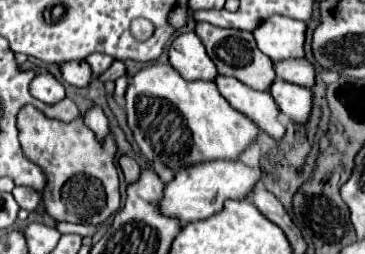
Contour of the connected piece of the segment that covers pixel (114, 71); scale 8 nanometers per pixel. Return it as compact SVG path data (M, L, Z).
M114 60L114 62L112 62L112 66L108 68L108 72L100 74L100 76L98 76L98 80L100 80L100 82L108 82L108 80L112 80L112 82L114 82L114 80L116 80L116 78L120 78L124 72L126 72L126 66L124 66L120 60Z

